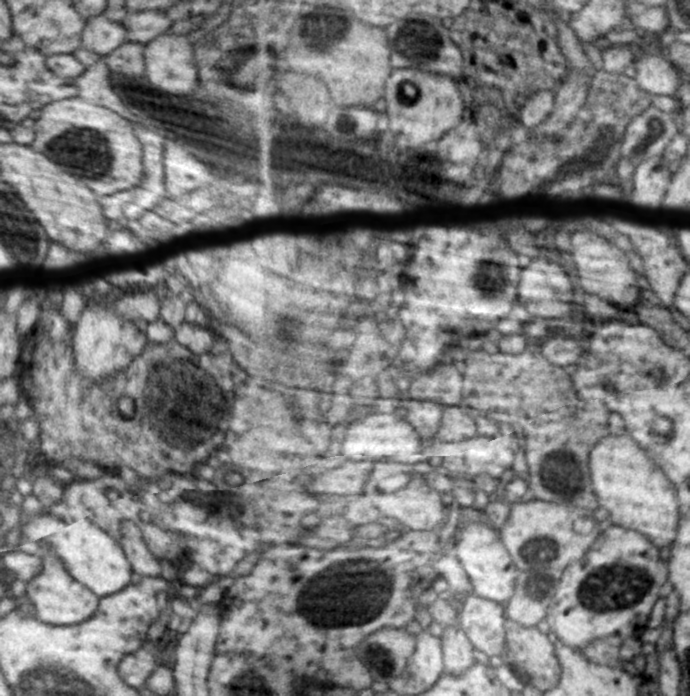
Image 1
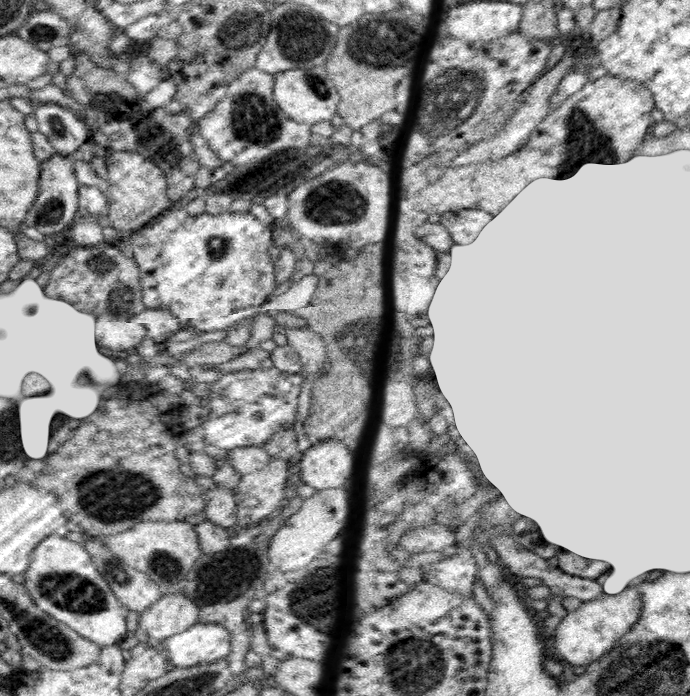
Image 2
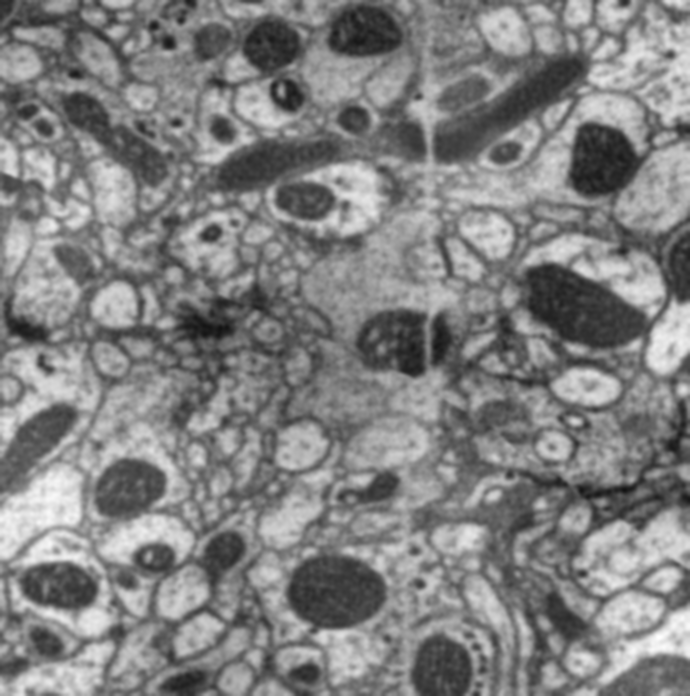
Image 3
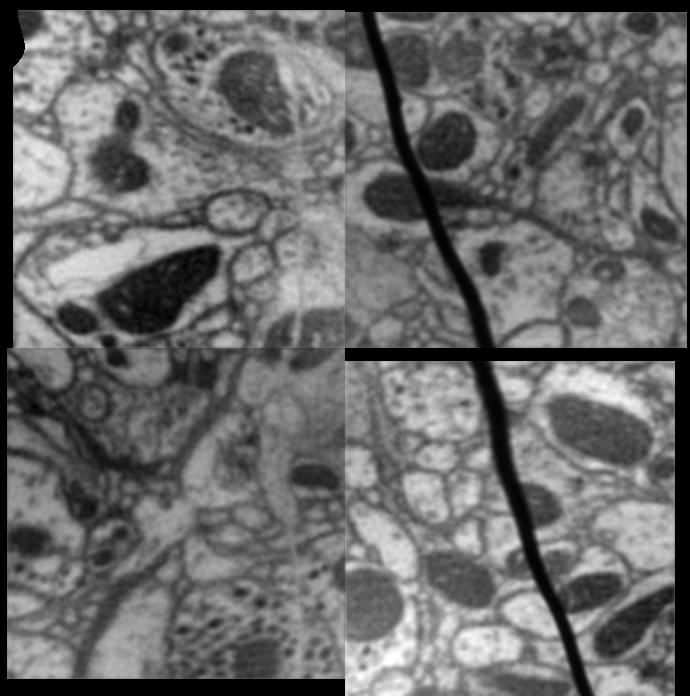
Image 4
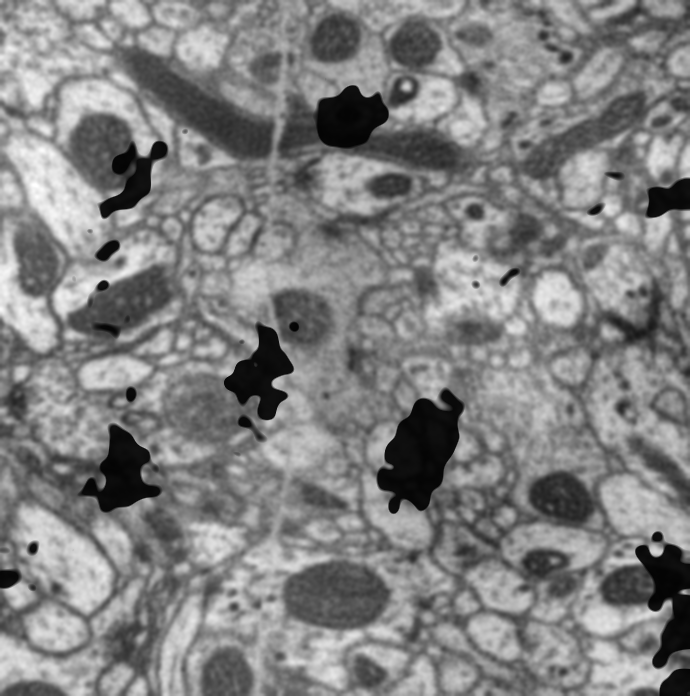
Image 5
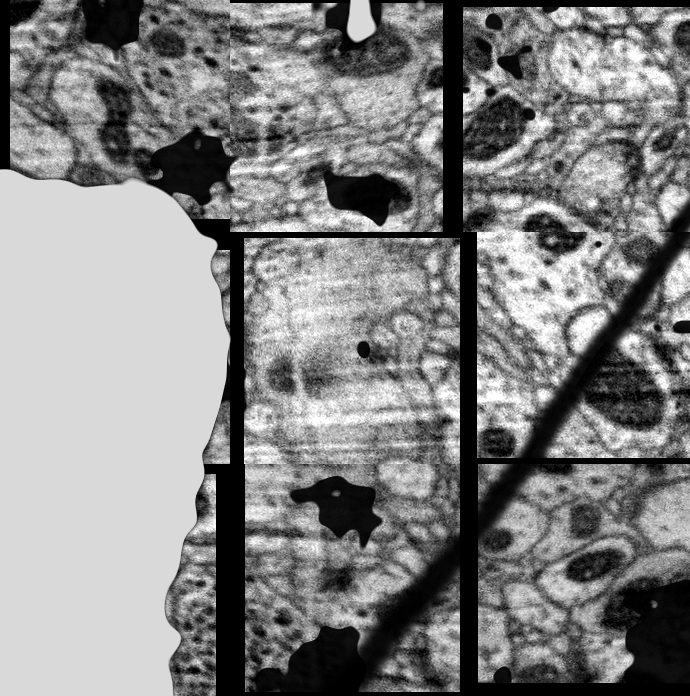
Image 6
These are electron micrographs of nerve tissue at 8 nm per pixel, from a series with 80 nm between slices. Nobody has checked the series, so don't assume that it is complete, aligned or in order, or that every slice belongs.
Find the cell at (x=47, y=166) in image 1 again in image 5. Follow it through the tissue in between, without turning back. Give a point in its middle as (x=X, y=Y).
(x=80, y=219)

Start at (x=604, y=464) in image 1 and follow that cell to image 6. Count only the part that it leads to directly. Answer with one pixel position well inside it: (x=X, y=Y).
(x=687, y=515)

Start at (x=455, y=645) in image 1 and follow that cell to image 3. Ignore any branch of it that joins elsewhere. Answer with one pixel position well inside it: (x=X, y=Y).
(x=234, y=680)

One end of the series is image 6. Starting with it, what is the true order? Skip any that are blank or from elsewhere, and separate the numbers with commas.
6, 4, 2, 3, 5, 1

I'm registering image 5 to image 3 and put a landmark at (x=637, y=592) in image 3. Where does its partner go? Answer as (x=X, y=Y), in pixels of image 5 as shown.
(x=53, y=612)

